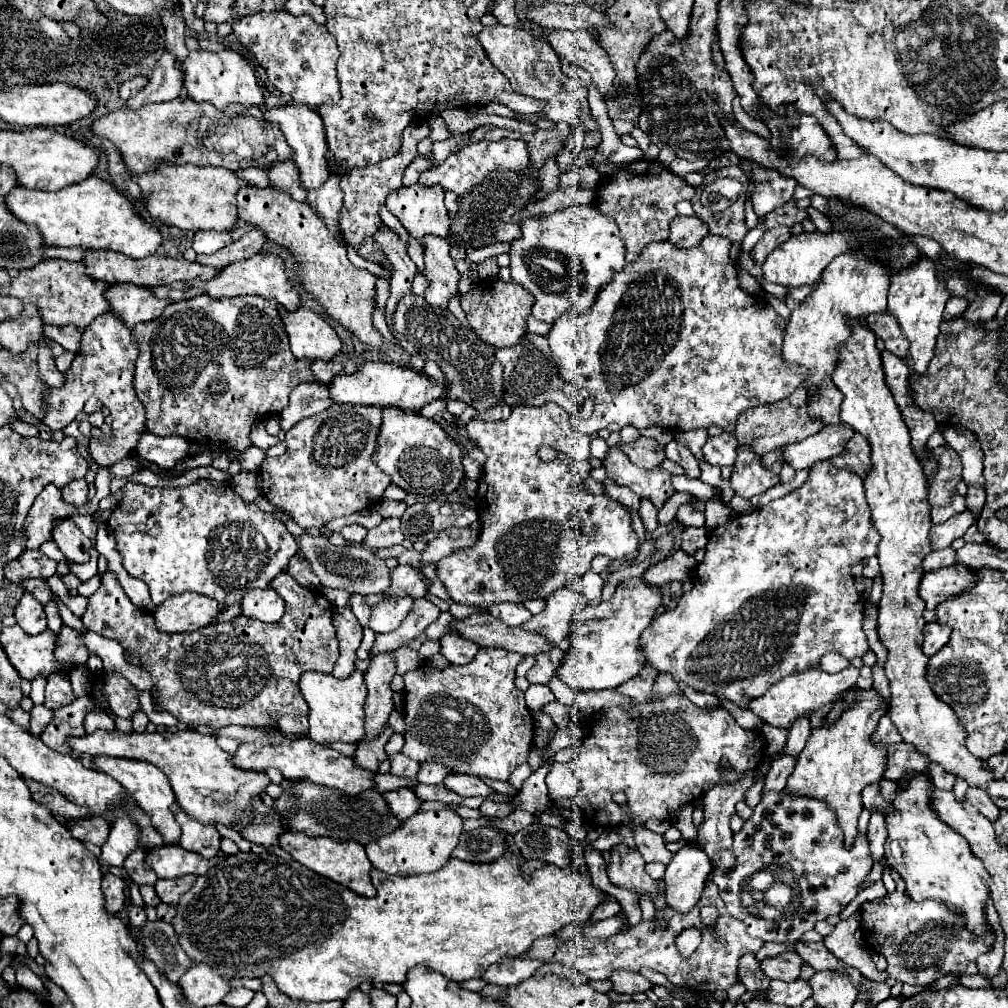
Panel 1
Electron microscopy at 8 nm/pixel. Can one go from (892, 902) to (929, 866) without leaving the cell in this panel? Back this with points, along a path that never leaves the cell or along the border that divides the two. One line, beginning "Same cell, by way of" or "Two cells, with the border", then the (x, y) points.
Two cells, with the border (890, 870), (899, 872), (907, 893), (913, 901), (920, 903), (924, 902), (924, 900), (935, 900), (936, 902), (944, 903), (948, 910), (959, 914)

